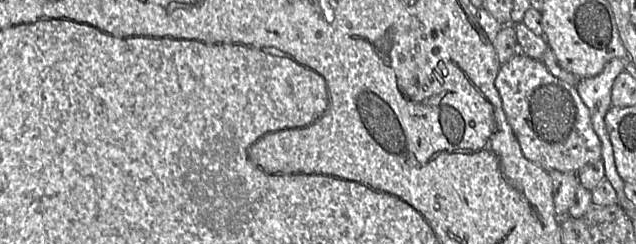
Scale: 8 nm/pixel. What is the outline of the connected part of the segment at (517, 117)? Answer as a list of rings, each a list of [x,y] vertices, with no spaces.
[[[522,53],[500,66],[495,79],[507,120],[524,156],[544,170],[574,172],[602,159],[601,141],[575,86],[553,76],[542,61]]]

